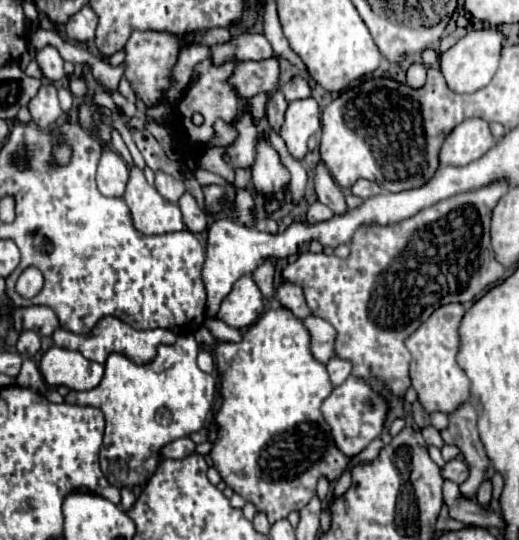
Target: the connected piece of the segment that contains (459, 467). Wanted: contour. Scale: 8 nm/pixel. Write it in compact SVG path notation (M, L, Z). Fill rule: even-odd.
M449 460L449 462L445 464L445 468L441 470L441 474L443 474L443 478L461 484L461 482L467 480L469 468L467 468L467 464L465 464L463 460Z

